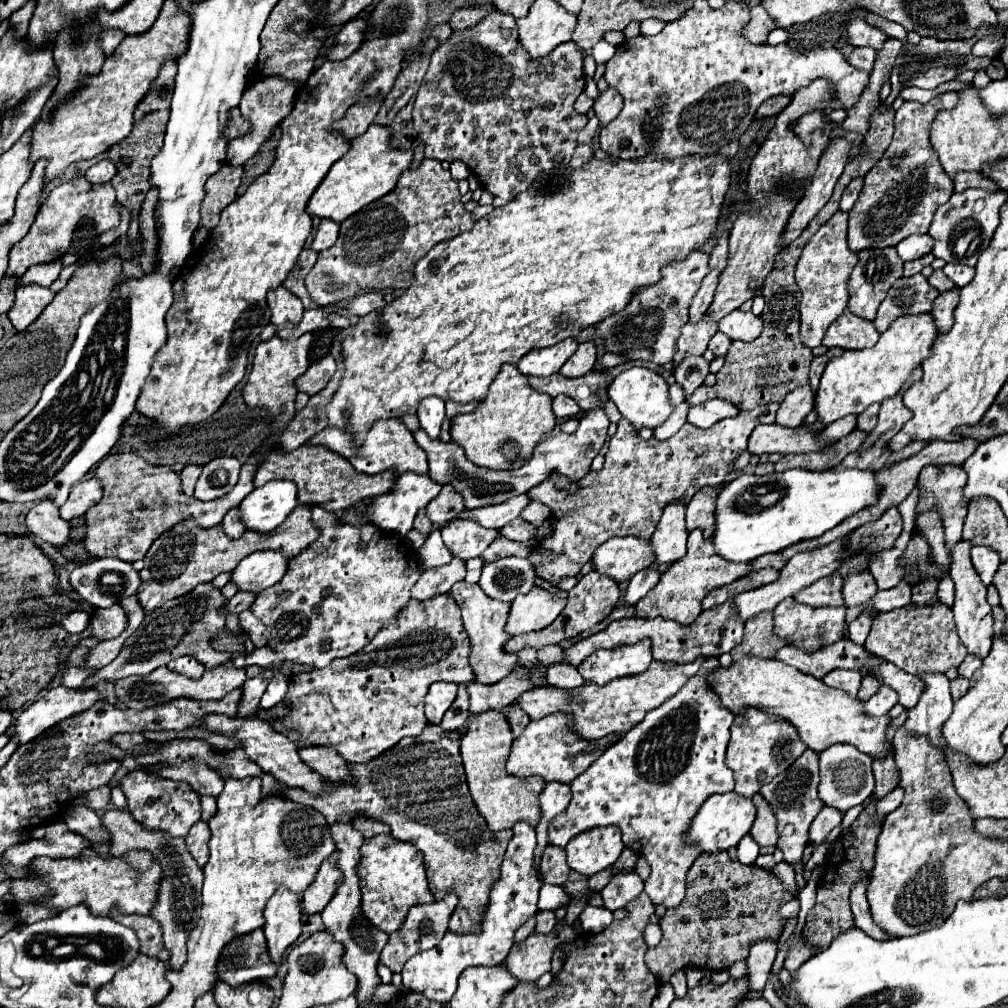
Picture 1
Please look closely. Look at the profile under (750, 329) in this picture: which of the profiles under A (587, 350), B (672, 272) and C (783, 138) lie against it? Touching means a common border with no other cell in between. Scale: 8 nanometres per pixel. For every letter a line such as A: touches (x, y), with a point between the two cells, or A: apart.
A: apart
B: apart
C: touches (727, 314)

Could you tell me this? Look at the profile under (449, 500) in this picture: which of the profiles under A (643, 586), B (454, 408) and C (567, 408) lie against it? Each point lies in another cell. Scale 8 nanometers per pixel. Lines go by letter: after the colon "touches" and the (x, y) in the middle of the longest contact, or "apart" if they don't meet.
A: apart
B: apart
C: apart

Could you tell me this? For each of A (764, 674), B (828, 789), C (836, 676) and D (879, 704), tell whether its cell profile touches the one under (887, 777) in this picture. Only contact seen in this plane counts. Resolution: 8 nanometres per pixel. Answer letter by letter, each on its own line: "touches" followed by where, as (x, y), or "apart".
A: touches (883, 756)
B: touches (874, 779)
C: apart
D: apart

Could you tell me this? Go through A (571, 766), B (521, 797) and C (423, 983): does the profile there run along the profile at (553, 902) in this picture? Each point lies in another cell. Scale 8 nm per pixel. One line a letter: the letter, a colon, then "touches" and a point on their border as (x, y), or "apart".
A: apart
B: apart
C: touches (538, 896)

